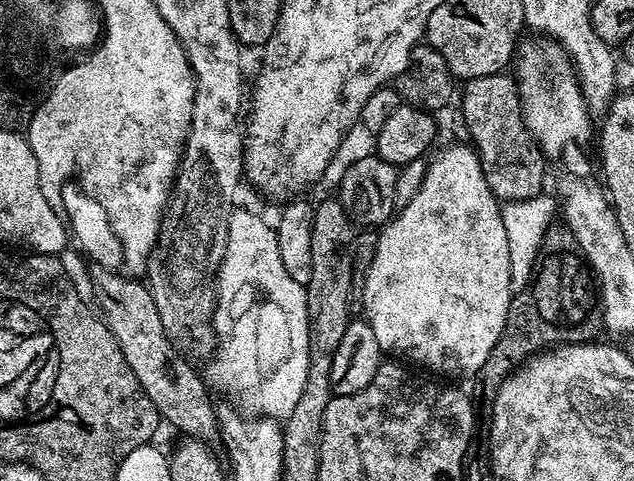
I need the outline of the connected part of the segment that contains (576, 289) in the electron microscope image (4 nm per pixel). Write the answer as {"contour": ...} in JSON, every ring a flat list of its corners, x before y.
{"contour":[[564,223,554,225,546,242,545,254,539,255,539,261,535,261,535,257,537,255,533,255,526,274,532,284,527,291,514,296,507,311,503,335,499,335,499,343,491,347,491,355,487,355,487,363,483,363,479,371,479,377,485,381,500,382,540,350,558,343,592,341,598,336,598,282,569,226]]}

